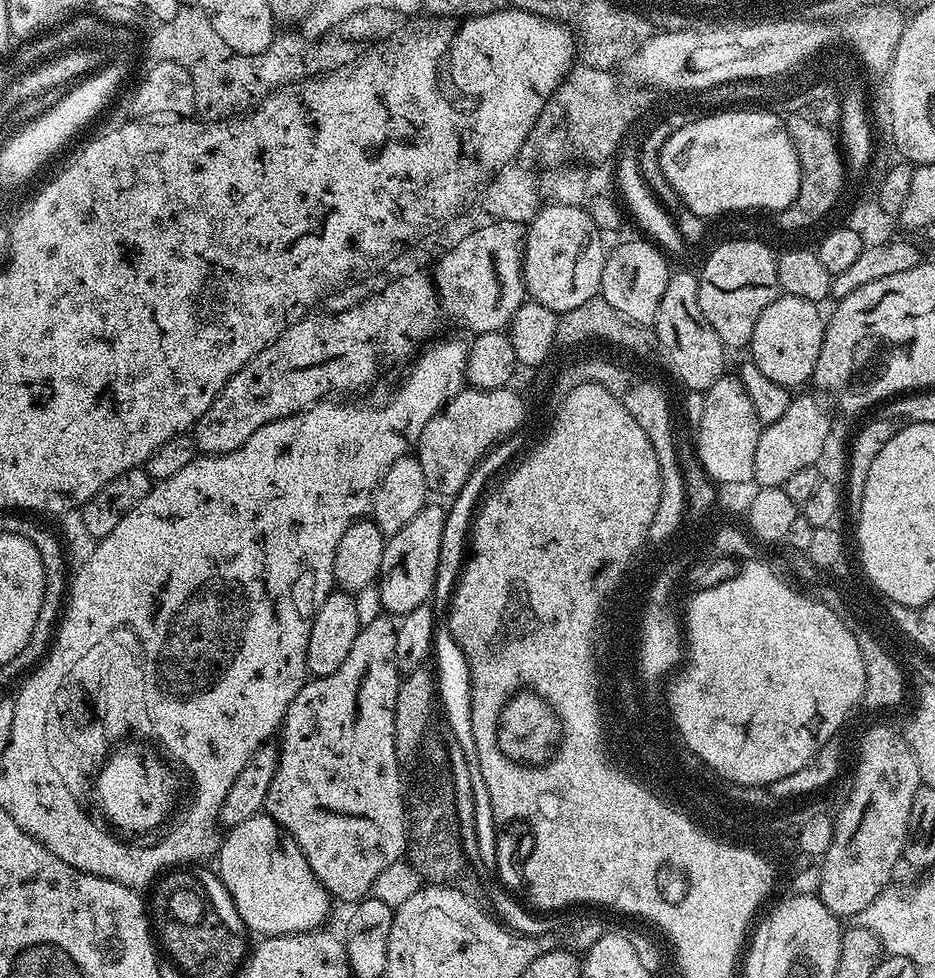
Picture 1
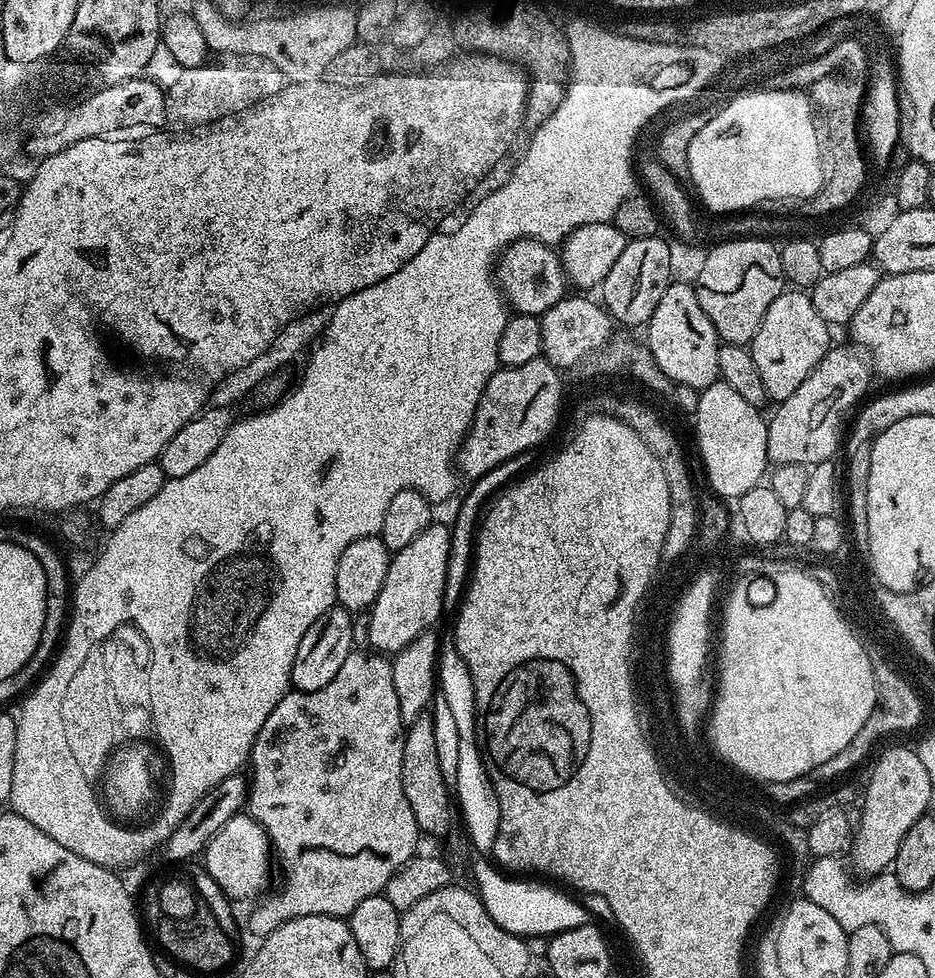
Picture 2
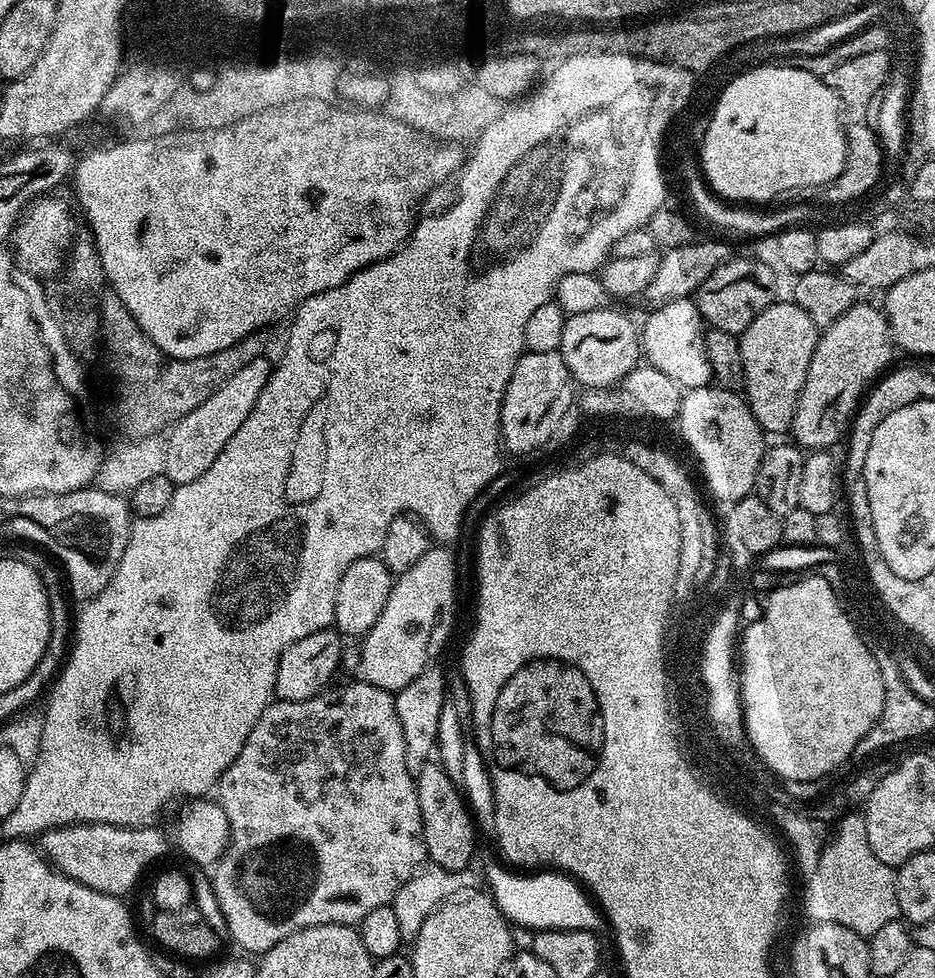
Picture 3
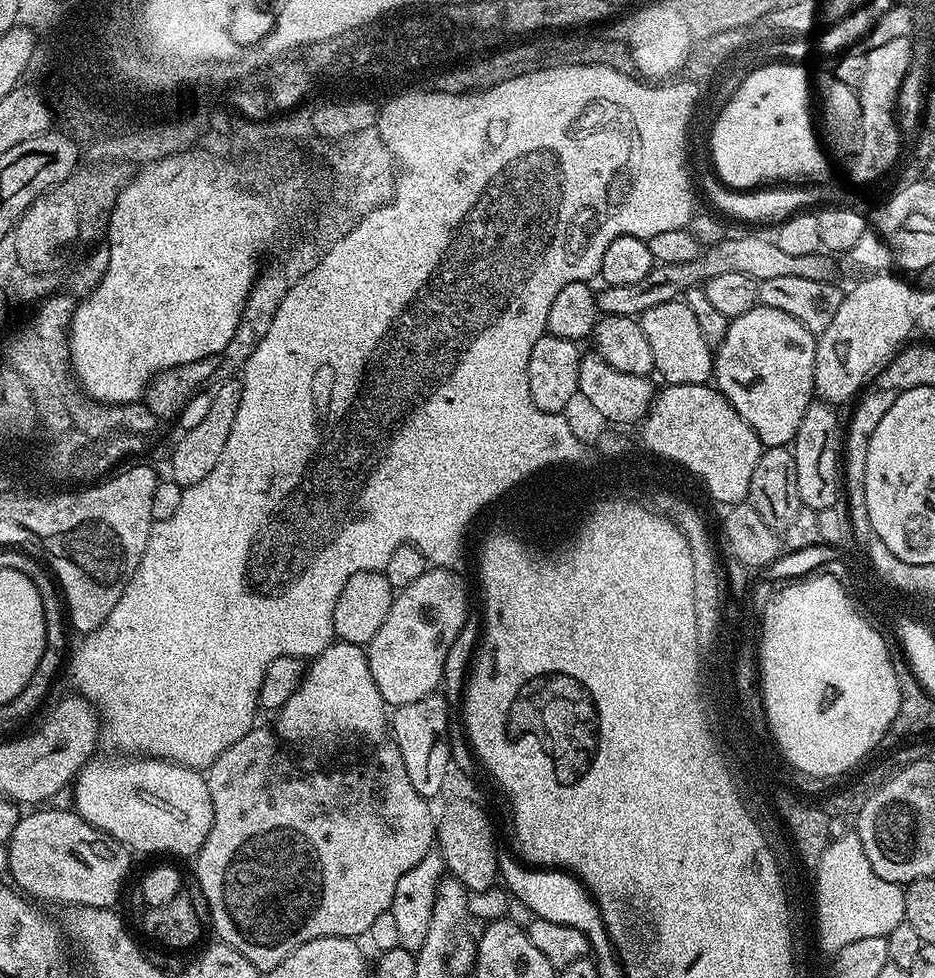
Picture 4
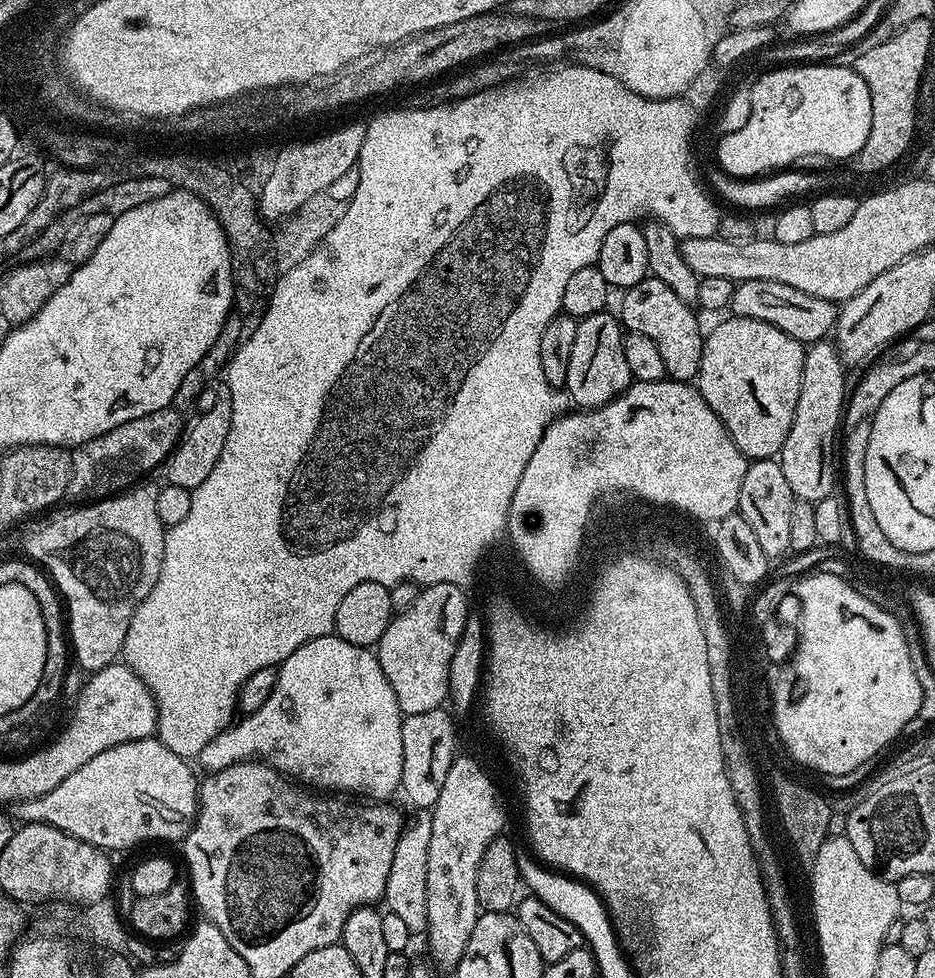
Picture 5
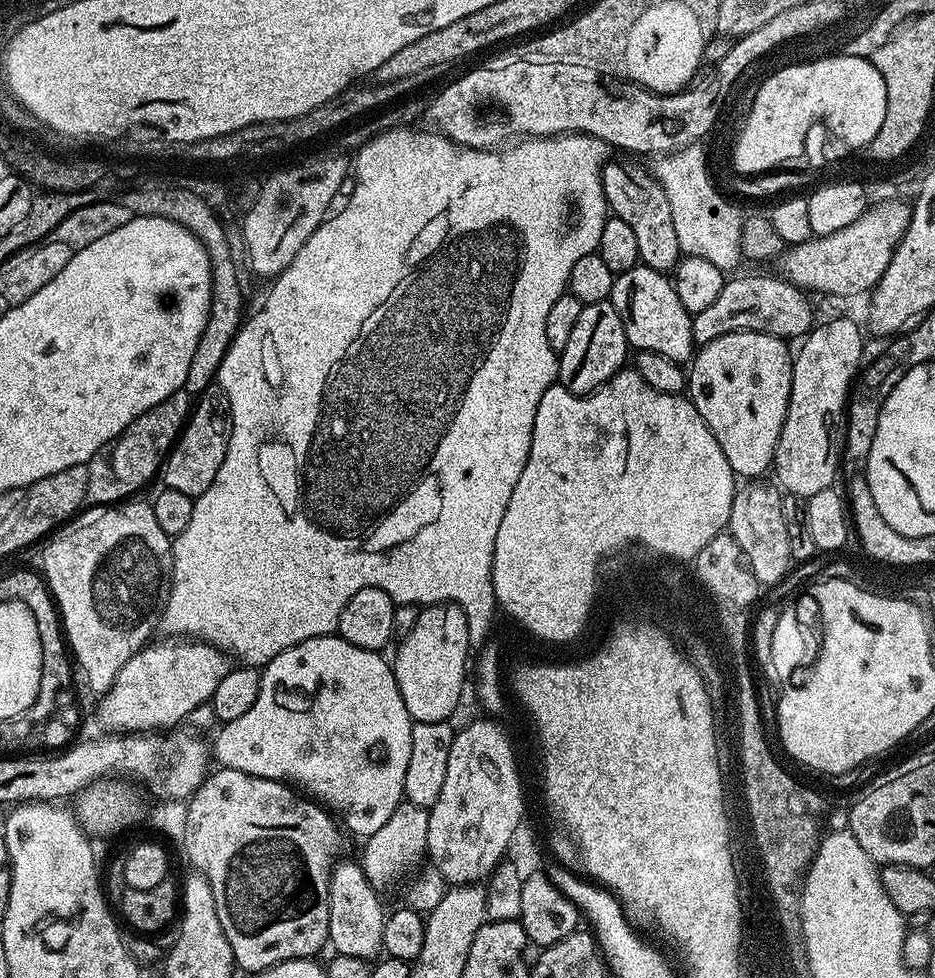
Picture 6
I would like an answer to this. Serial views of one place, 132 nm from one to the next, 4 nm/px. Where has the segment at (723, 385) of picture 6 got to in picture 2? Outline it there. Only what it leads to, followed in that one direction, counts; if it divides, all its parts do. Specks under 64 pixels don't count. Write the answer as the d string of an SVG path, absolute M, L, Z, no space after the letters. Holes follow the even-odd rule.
M785 290L770 302L770 310L766 310L766 318L762 318L762 326L758 326L758 334L754 334L750 345L754 366L758 366L758 374L762 374L762 386L766 386L769 401L790 398L790 394L806 382L806 374L822 362L833 343L828 332L831 332L830 325L814 310L814 302L807 291Z

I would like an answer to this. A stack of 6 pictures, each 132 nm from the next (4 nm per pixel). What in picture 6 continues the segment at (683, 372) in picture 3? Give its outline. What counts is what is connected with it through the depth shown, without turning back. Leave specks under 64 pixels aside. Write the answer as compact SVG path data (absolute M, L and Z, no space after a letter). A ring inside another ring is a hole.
M642 263L635 264L613 279L610 299L614 310L618 310L618 318L622 318L629 349L662 354L662 358L670 358L681 366L691 361L698 348L694 342L692 316L686 306L682 306L675 283L665 273Z

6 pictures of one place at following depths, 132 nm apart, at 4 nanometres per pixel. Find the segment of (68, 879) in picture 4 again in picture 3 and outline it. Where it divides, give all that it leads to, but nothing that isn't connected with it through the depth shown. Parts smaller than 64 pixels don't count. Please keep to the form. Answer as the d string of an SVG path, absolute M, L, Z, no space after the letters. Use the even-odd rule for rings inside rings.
M66 824L63 828L51 828L48 832L43 833L39 837L38 847L45 856L48 857L48 863L52 867L57 868L62 874L66 874L70 878L74 878L78 882L82 882L82 886L90 886L90 890L98 890L102 894L110 894L121 898L127 897L127 892L135 886L140 880L140 875L151 866L155 860L160 860L168 852L168 844L170 848L170 840L164 837L164 832L160 826L145 826L143 828L119 828L117 824Z

